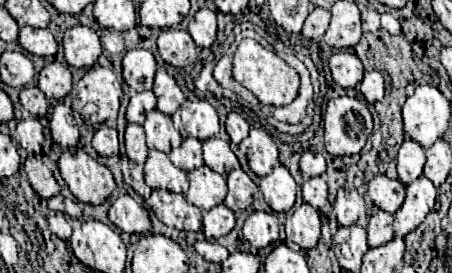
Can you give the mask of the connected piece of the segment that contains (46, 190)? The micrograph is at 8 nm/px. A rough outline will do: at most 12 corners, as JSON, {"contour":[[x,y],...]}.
{"contour":[[28,157],[24,169],[32,189],[50,199],[60,193],[52,171],[38,157]]}

